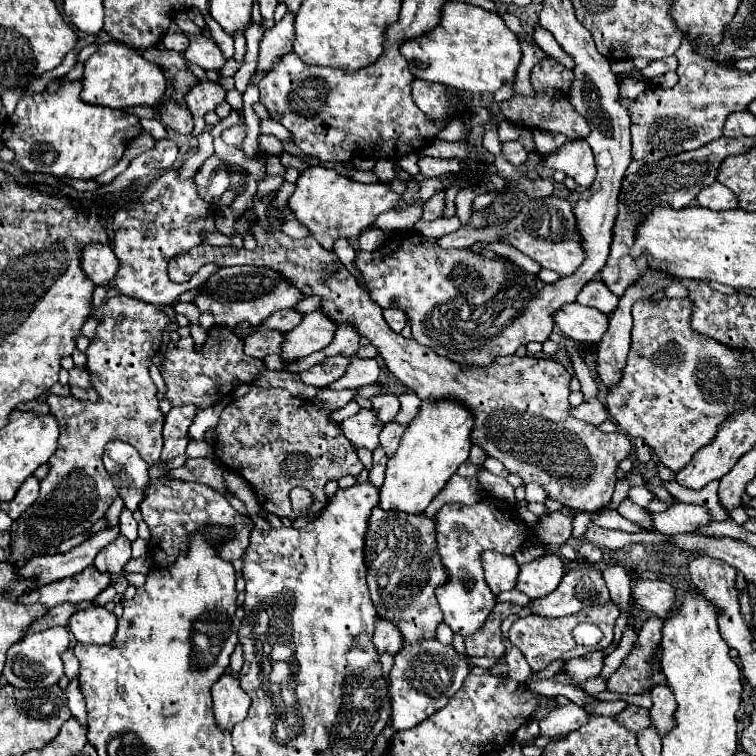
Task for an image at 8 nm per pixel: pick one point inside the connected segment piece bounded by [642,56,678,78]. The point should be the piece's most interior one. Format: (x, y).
(658, 67)

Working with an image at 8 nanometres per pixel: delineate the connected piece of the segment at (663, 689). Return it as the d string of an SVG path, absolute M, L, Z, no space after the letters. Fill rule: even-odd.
M668 684L656 686L656 690L650 692L650 720L652 720L652 728L658 732L658 736L666 736L674 726L674 710L676 710L676 702L672 698L672 692L668 690Z

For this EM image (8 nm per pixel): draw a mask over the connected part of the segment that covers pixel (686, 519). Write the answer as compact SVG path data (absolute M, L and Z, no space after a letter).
M672 504L666 512L656 514L656 530L662 534L694 532L710 522L710 512L698 504Z

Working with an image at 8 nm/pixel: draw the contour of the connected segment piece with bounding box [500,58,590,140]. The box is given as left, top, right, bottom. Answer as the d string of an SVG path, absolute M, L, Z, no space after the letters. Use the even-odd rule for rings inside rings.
M546 58L538 64L534 64L534 68L530 72L530 82L532 82L532 88L534 88L536 96L514 94L510 100L500 104L500 110L502 110L502 114L508 122L518 124L522 128L528 126L528 128L534 128L534 130L558 132L558 134L564 134L570 140L586 138L590 134L590 126L588 126L584 116L580 116L576 110L572 110L572 104L570 104L570 98L568 98L572 80L574 80L572 70L566 70L562 64L558 64L552 58ZM556 90L562 92L560 98L556 98Z

